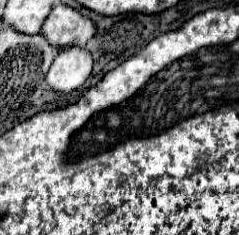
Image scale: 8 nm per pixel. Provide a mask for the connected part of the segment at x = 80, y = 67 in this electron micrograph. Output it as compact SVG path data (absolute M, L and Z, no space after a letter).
M68 46L54 58L50 72L46 74L46 82L56 92L72 92L86 82L92 66L94 62L88 50Z

